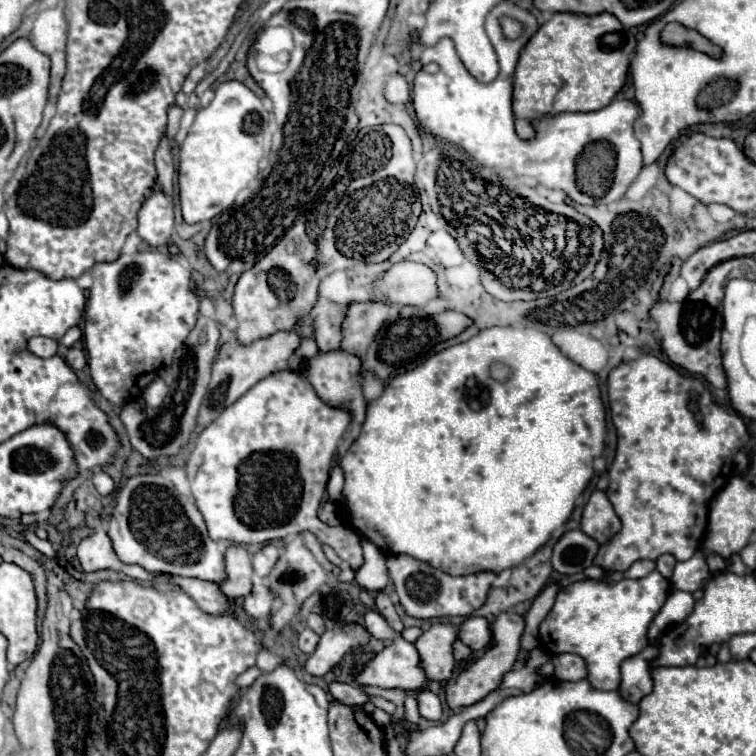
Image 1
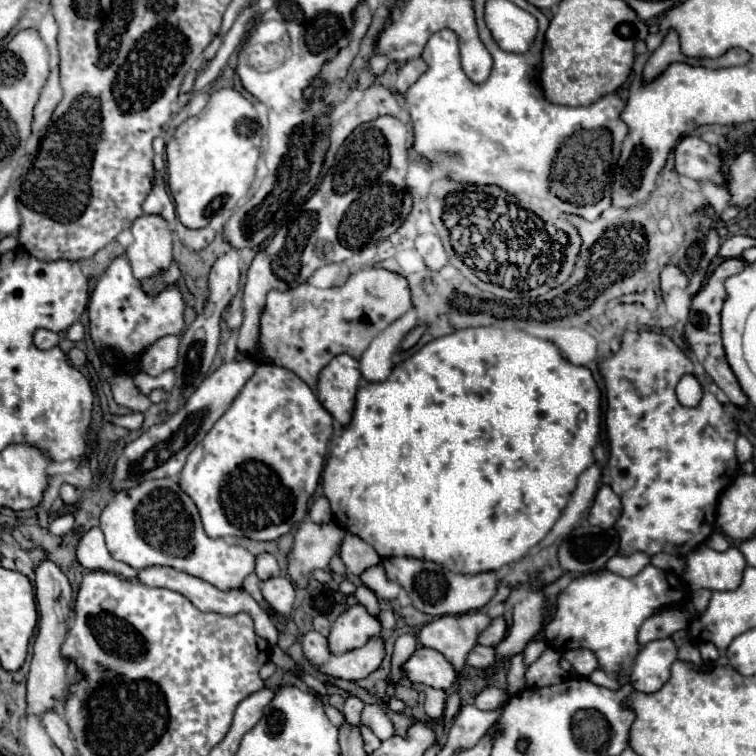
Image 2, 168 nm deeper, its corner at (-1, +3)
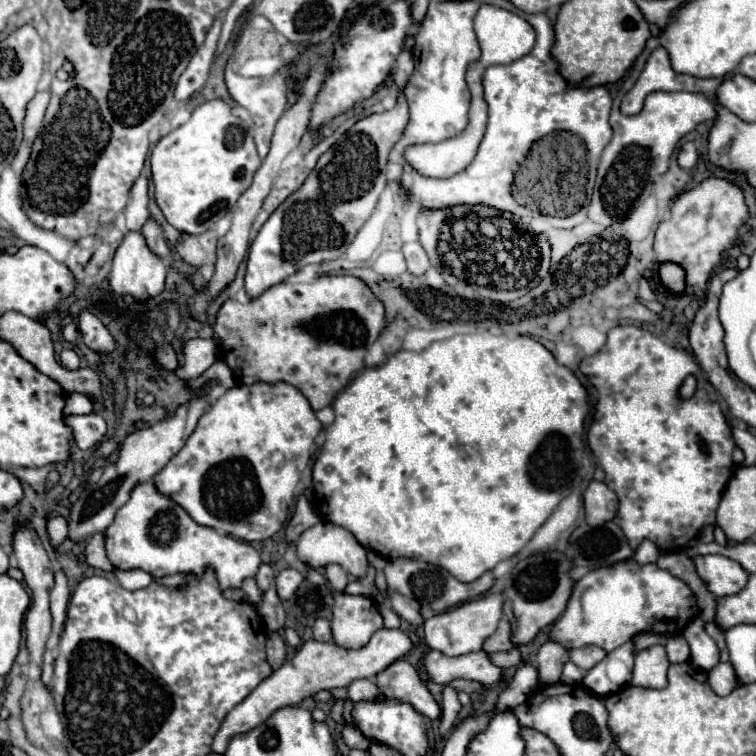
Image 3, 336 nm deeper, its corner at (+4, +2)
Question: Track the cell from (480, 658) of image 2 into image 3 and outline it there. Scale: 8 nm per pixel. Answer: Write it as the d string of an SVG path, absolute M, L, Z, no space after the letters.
M518 649L488 653L488 657L496 667L518 667L522 663L522 655L518 653Z

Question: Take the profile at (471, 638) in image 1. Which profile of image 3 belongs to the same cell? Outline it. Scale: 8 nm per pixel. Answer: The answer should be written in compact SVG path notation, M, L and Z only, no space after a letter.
M500 619L498 629L484 641L484 651L492 653L492 651L508 651L512 649L512 641L510 641L510 623L506 619Z

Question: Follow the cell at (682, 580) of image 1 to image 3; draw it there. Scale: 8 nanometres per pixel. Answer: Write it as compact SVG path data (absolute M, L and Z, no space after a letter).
M698 555L692 561L696 565L698 577L706 583L714 597L734 595L748 581L748 573L736 561L724 555Z

